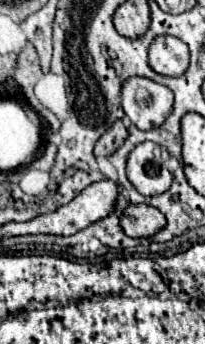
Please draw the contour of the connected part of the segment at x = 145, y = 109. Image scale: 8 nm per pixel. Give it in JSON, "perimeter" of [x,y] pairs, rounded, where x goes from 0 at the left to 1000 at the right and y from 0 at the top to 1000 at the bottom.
{"perimeter":[[[649,221],[590,250],[590,314],[668,372],[737,378],[785,366],[824,337],[844,267],[776,238]]]}

